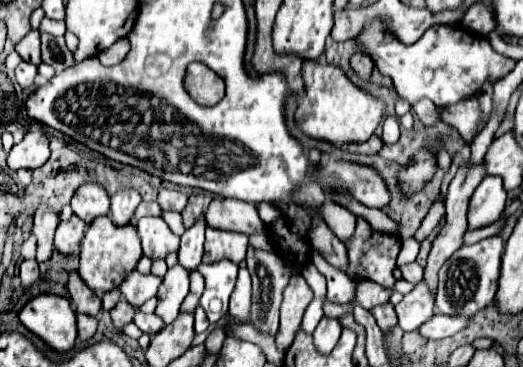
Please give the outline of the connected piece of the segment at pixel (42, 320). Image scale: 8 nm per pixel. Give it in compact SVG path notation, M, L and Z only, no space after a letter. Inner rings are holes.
M41 293L29 299L21 309L19 319L55 351L69 351L75 345L75 309L71 301L61 295Z

